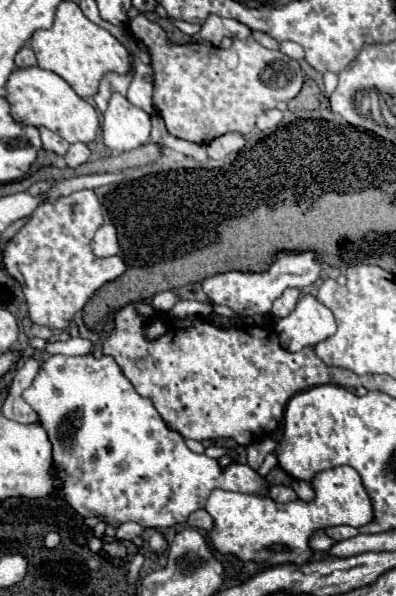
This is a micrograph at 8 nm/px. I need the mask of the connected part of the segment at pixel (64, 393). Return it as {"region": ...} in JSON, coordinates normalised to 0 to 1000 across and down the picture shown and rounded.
{"region":[[[230,594],[220,597],[129,597],[119,607],[109,607],[98,628],[88,631],[83,644],[58,658],[58,671],[68,678],[78,678],[78,685],[98,695],[104,701],[104,711],[109,718],[119,721],[119,732],[124,732],[124,742],[134,748],[134,782],[139,782],[139,792],[144,792],[144,802],[154,805],[154,815],[139,822],[134,832],[164,839],[194,862],[205,866],[240,866],[250,872],[260,872],[270,883],[280,886],[301,886],[306,879],[316,876],[346,876],[356,879],[361,886],[427,886],[427,883],[442,883],[442,879],[462,879],[472,876],[477,862],[487,862],[492,856],[508,856],[528,836],[528,829],[543,822],[543,819],[558,819],[558,822],[583,822],[583,826],[624,826],[624,829],[659,829],[659,832],[674,832],[674,822],[669,822],[669,802],[649,799],[644,789],[634,789],[629,782],[619,779],[578,779],[573,785],[558,785],[558,779],[518,762],[492,762],[472,752],[467,745],[467,735],[432,721],[427,711],[407,701],[407,695],[391,688],[386,674],[376,668],[361,668],[356,661],[346,661],[341,648],[331,648],[331,641],[311,631],[306,617],[295,614],[295,607],[280,601],[280,597],[255,597],[255,601],[235,601]]]}

